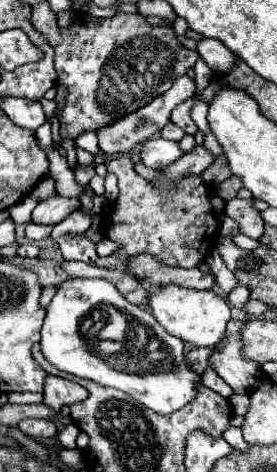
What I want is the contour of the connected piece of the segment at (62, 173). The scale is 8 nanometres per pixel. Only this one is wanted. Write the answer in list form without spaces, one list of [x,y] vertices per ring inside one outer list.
[[[52,146],[48,150],[44,150],[48,160],[50,160],[50,176],[54,178],[54,186],[56,186],[56,194],[60,196],[70,196],[70,194],[84,194],[86,186],[80,186],[74,178],[74,172],[68,168],[66,158]]]

